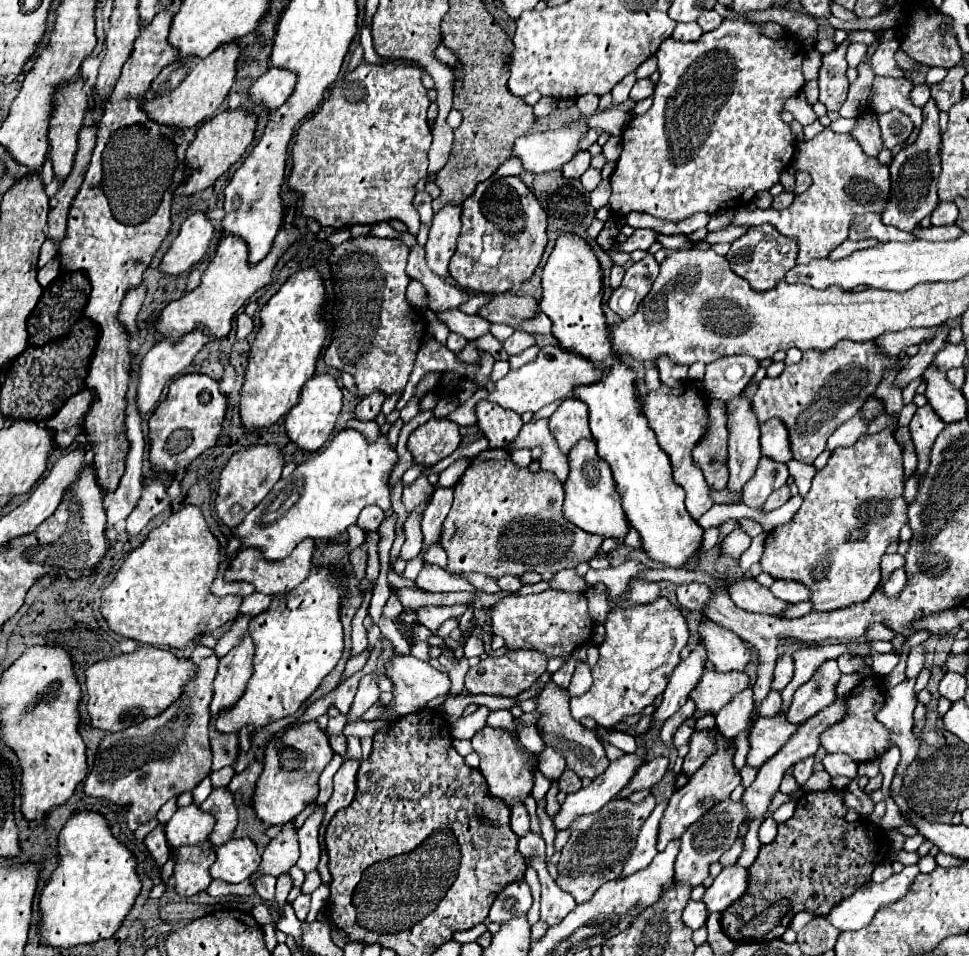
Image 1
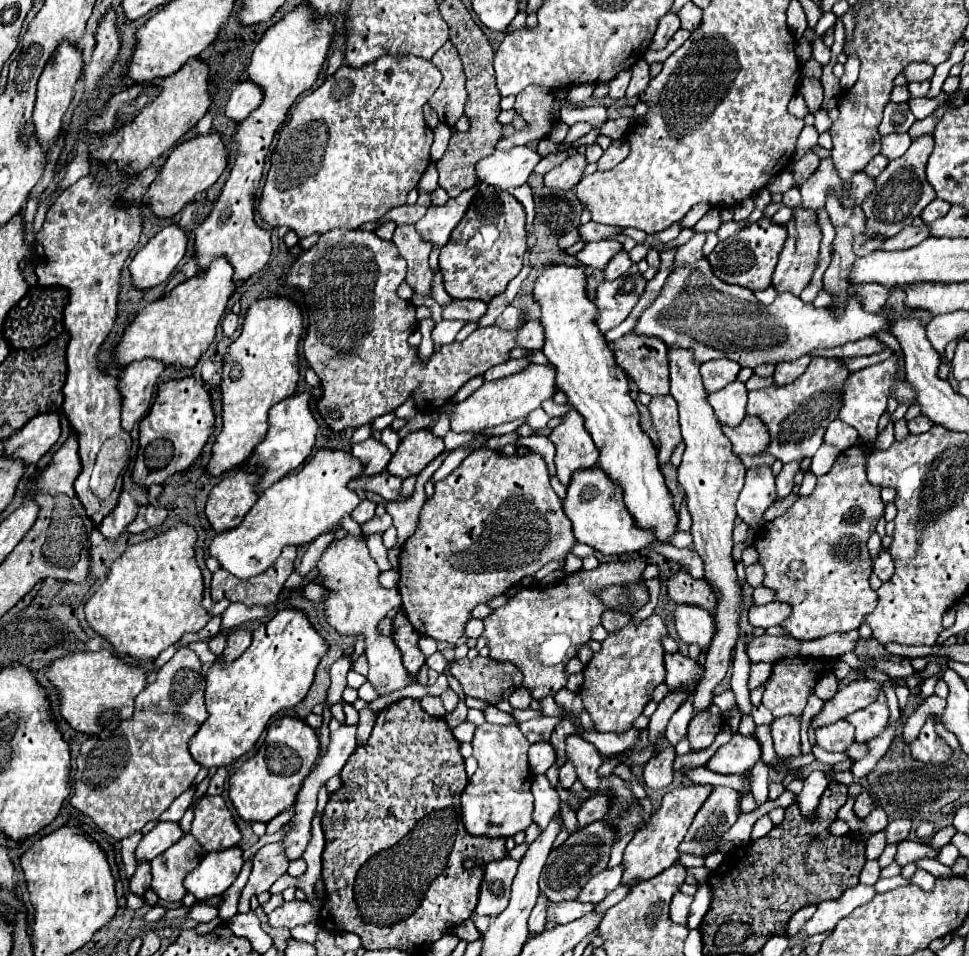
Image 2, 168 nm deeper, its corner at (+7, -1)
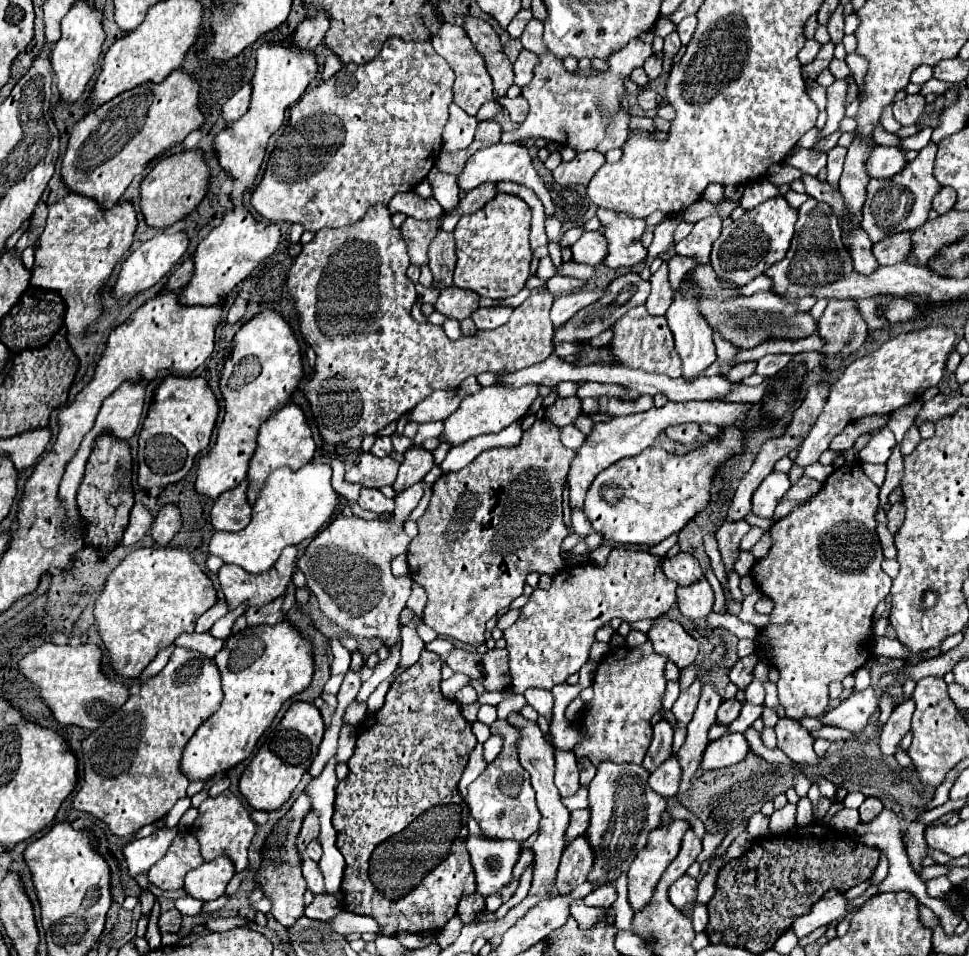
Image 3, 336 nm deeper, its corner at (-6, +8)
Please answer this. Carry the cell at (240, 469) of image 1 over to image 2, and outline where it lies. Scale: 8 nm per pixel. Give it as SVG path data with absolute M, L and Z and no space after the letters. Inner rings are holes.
M239 470L235 476L225 476L209 494L205 514L215 532L225 532L241 524L251 504L257 500L255 484L259 476Z

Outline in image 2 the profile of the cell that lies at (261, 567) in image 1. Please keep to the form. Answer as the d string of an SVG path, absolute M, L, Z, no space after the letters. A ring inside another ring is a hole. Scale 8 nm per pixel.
M287 546L269 570L265 570L261 576L253 576L249 580L237 580L233 574L219 568L217 572L213 572L211 598L215 602L227 598L231 602L243 602L247 606L273 604L277 600L285 580L293 572L295 554L297 554L297 550L293 546Z

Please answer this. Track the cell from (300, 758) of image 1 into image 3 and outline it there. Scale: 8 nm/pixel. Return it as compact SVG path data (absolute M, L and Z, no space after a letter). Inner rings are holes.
M296 701L290 705L282 721L274 731L268 733L264 745L252 757L250 765L244 769L240 777L240 793L252 805L252 809L260 811L276 811L280 809L300 783L302 775L308 771L314 755L318 753L318 745L324 737L324 721L320 711L312 703Z

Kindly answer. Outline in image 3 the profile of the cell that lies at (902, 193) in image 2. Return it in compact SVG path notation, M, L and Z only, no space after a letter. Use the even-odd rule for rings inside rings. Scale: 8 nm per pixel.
M930 141L918 153L918 157L914 161L906 163L906 167L900 173L896 173L890 179L872 179L868 183L862 229L870 235L870 239L874 243L884 239L890 233L896 235L896 233L902 233L902 231L914 231L928 221L928 213L932 209L932 199L942 189L940 183L932 175L936 147L938 145L934 141Z

